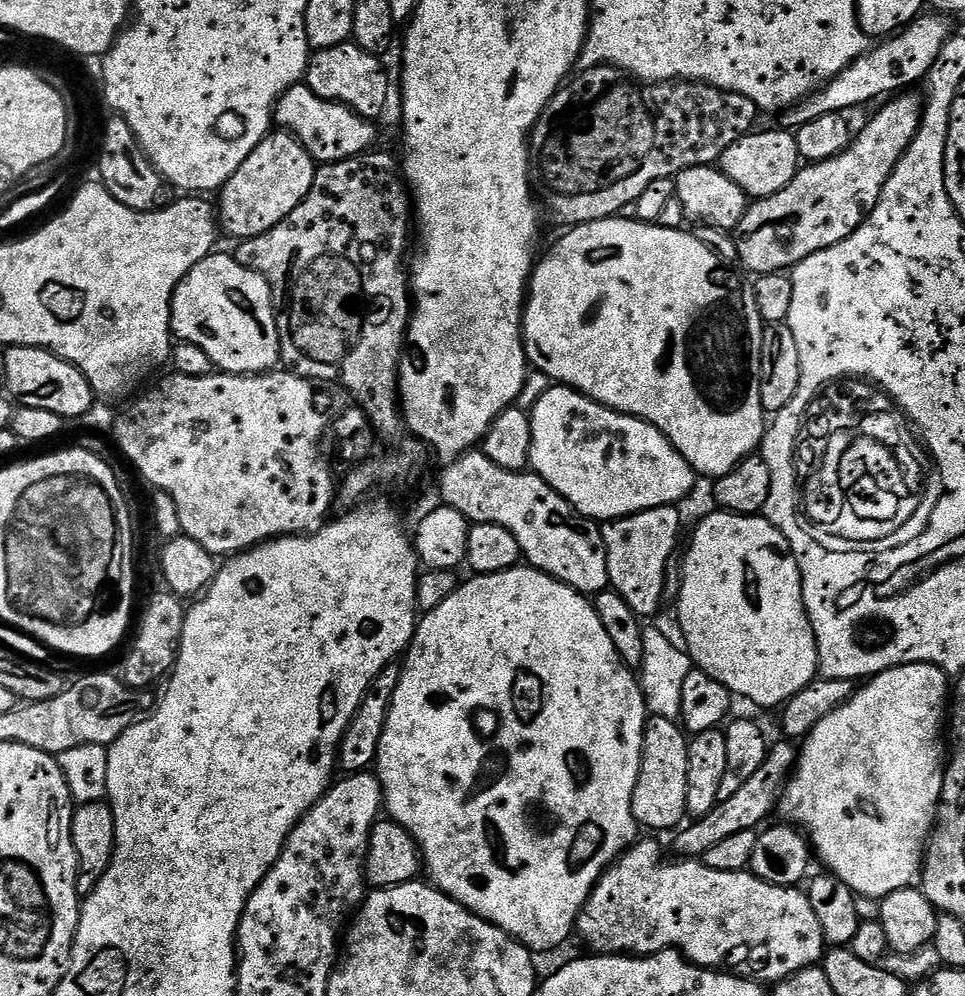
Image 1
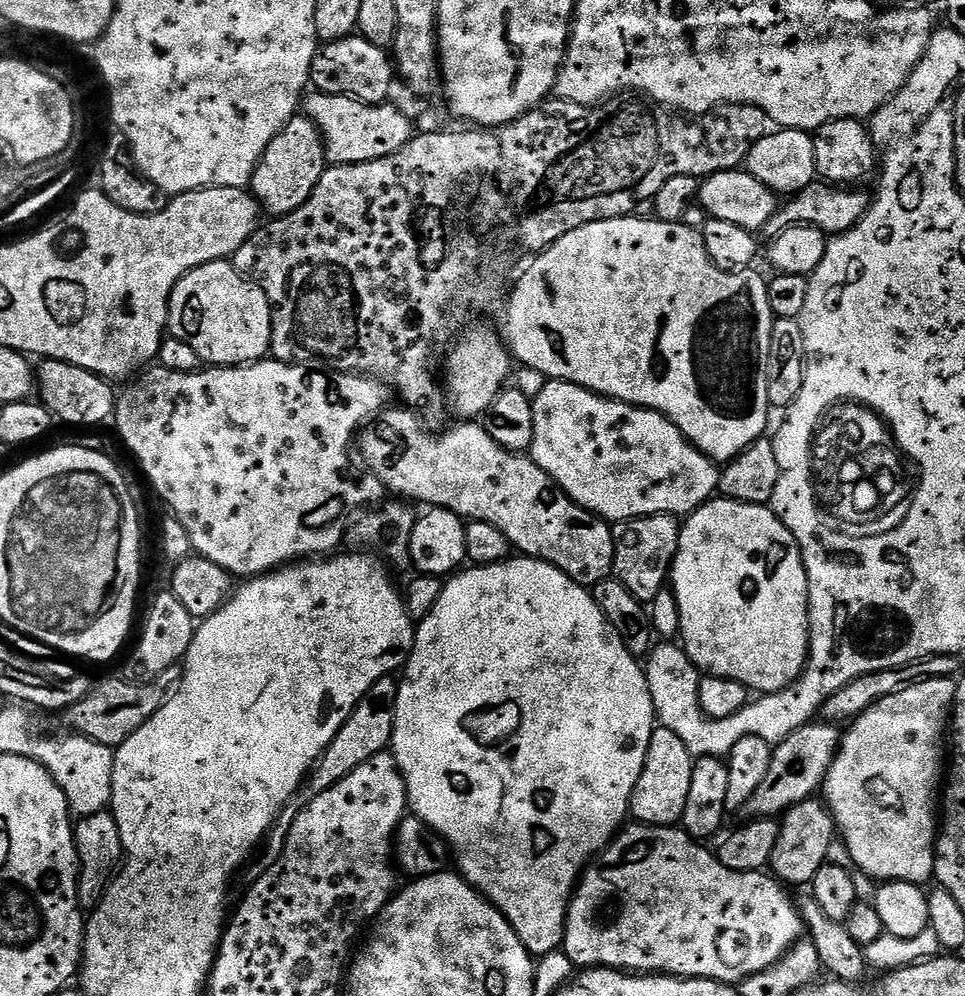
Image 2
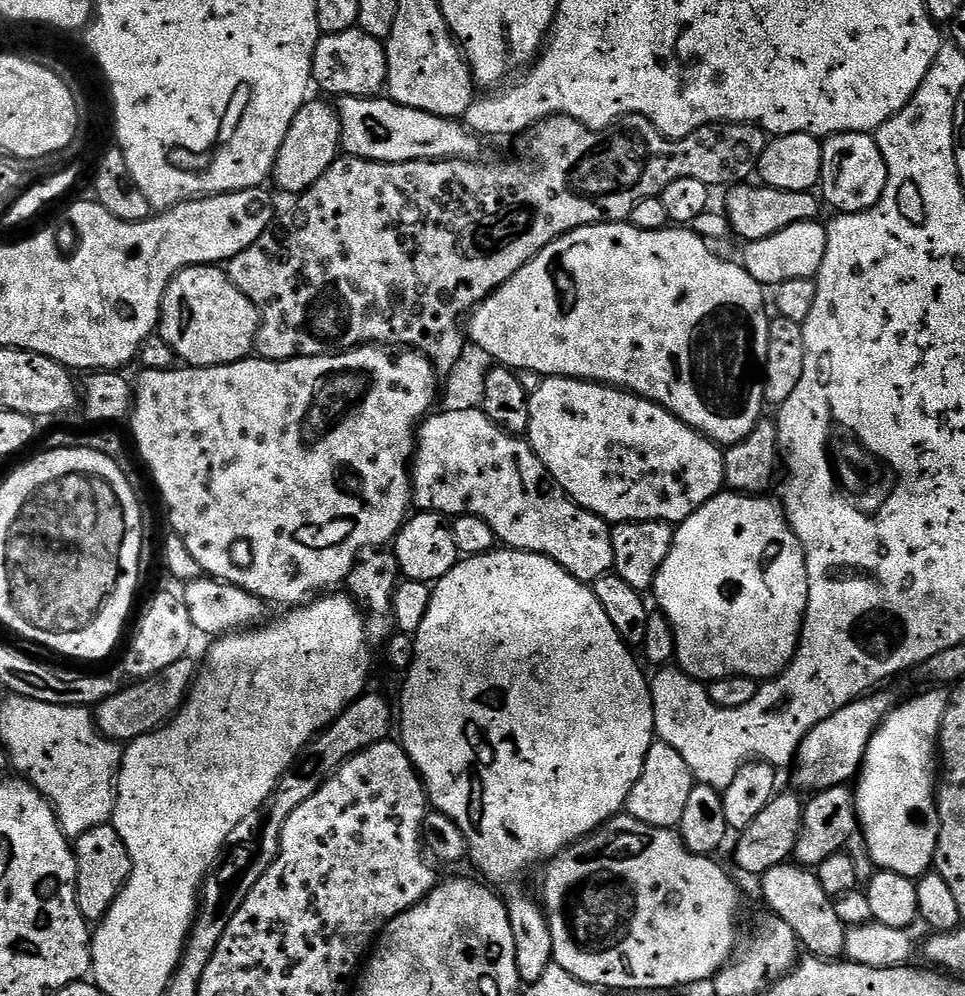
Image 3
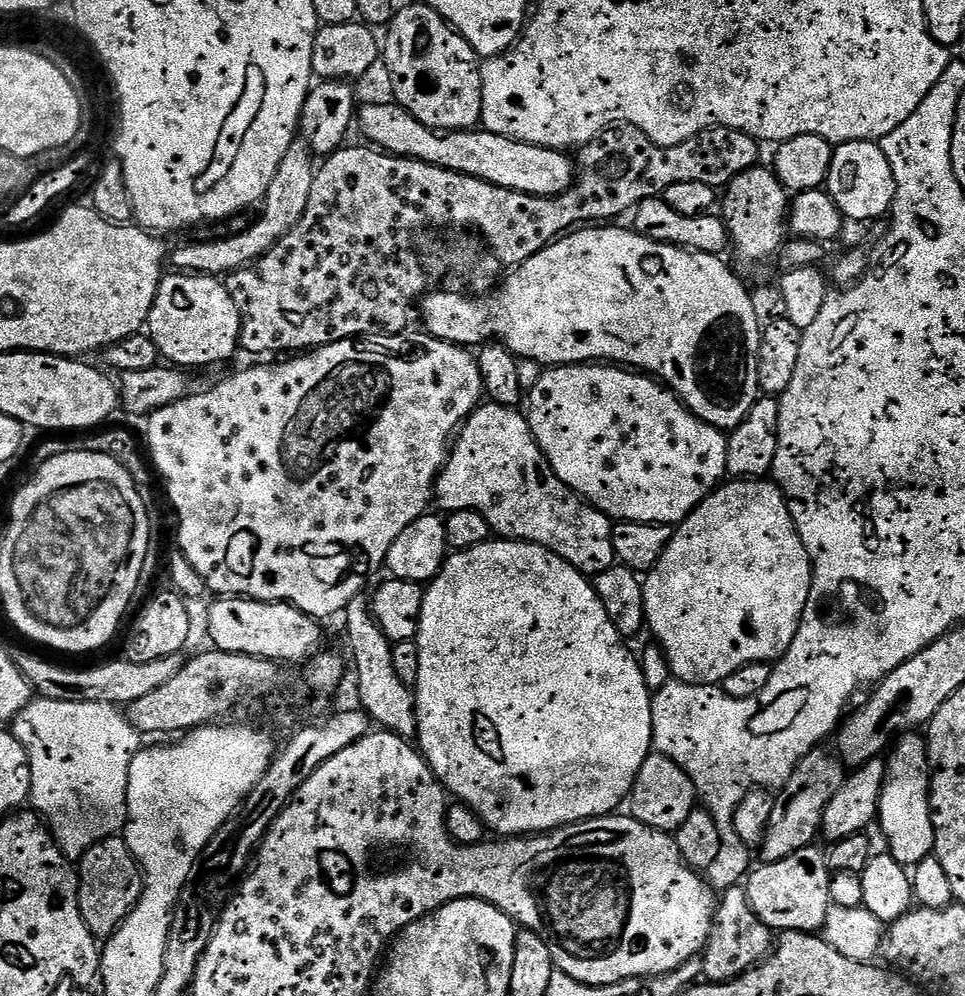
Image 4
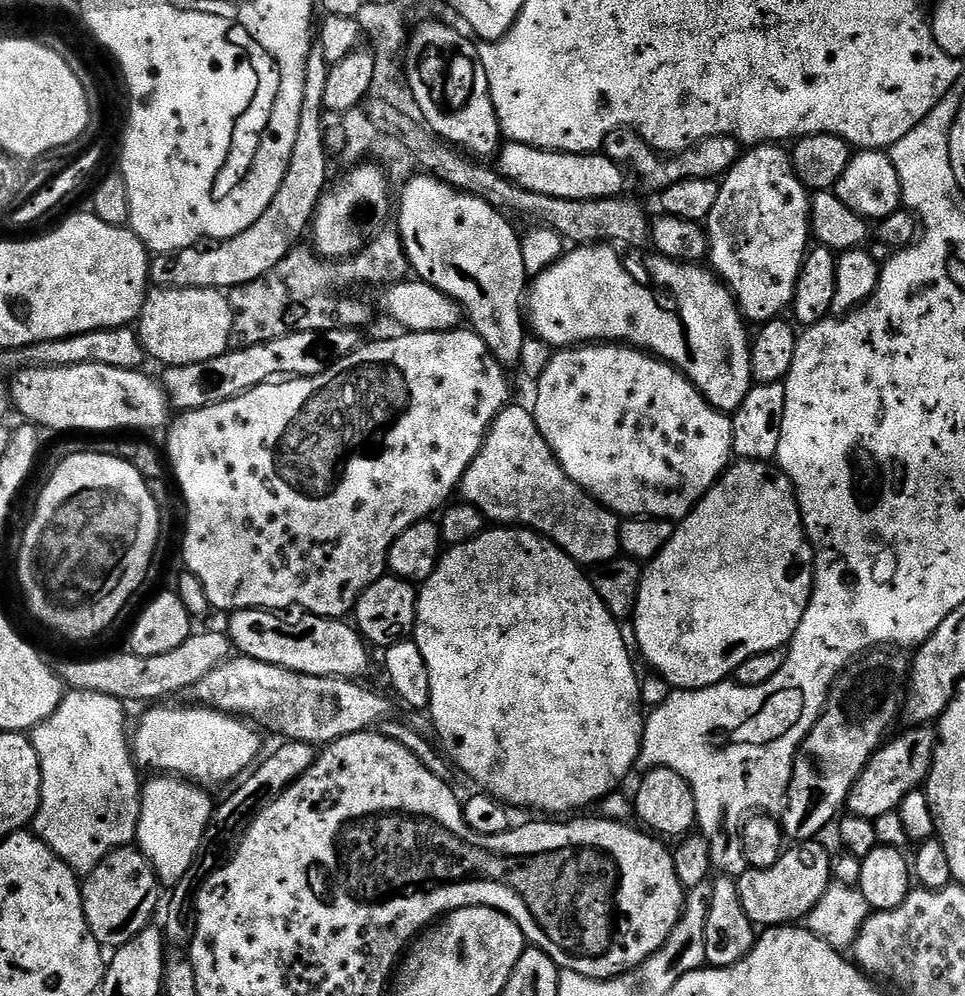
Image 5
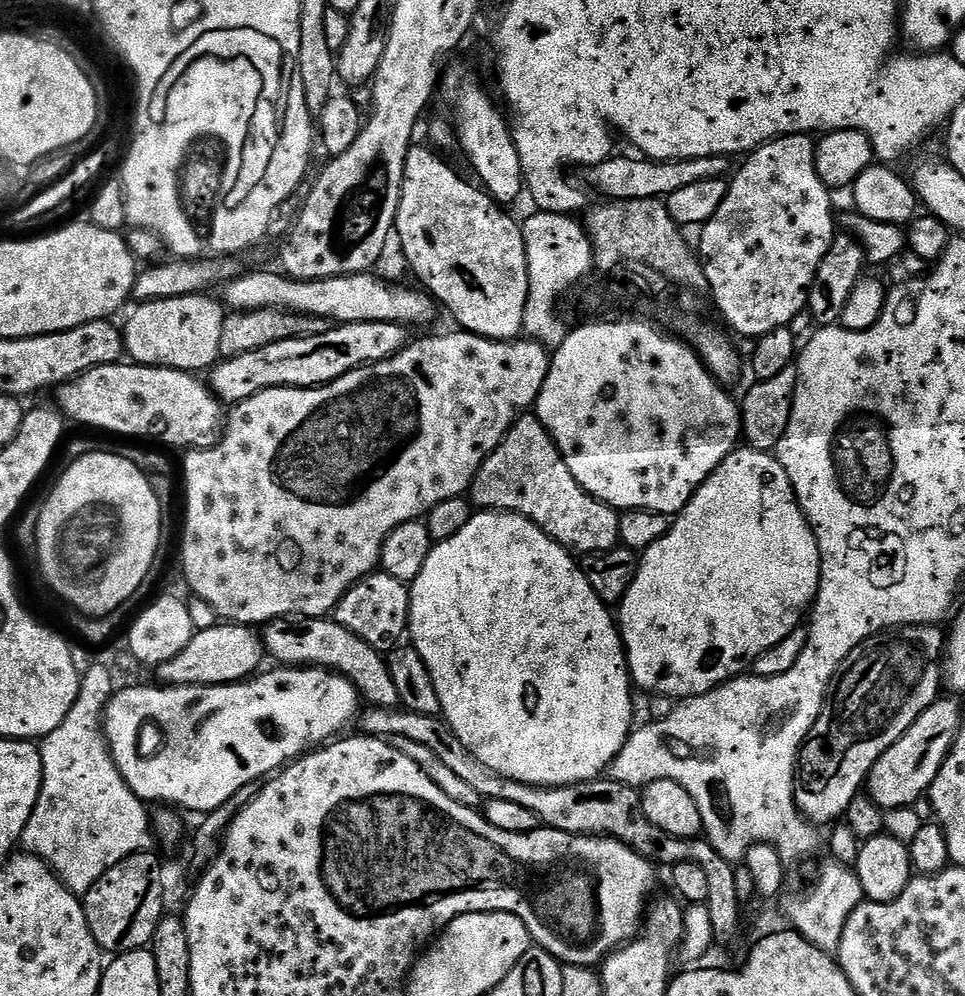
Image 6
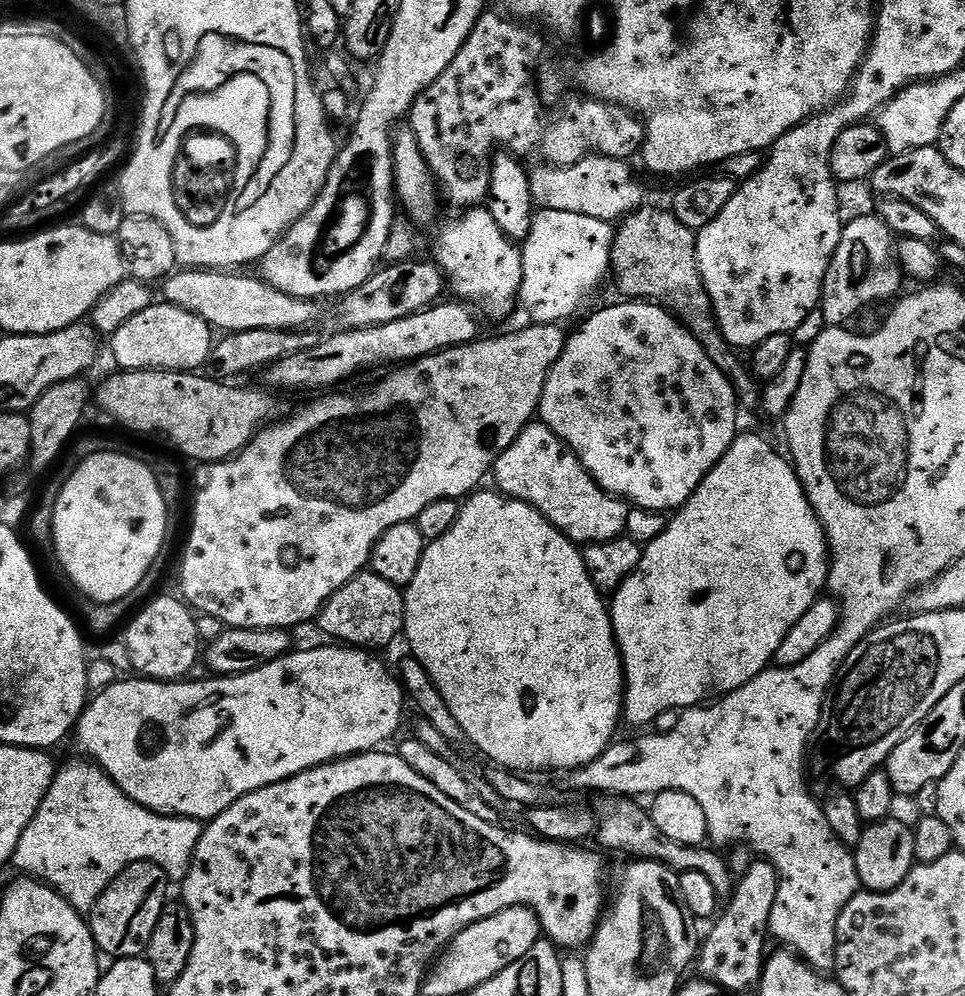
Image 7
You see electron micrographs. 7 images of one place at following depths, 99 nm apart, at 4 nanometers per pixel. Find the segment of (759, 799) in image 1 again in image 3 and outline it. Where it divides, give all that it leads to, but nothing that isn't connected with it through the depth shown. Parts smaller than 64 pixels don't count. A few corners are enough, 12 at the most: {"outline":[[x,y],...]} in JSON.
{"outline":[[865,695],[818,722],[792,780],[813,793],[857,779],[870,738],[894,707]]}

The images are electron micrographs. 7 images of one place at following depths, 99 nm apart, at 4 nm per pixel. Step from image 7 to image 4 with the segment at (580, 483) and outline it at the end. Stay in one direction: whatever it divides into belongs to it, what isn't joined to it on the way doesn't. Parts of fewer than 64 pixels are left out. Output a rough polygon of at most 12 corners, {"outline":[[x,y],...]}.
{"outline":[[484,402],[436,480],[444,514],[589,578],[613,521],[554,474],[527,415]]}

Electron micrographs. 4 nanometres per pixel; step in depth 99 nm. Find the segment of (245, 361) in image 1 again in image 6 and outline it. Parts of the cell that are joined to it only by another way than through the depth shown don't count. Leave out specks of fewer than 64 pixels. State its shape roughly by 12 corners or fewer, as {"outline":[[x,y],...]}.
{"outline":[[201,294],[141,303],[135,363],[193,374],[220,356],[226,312]]}

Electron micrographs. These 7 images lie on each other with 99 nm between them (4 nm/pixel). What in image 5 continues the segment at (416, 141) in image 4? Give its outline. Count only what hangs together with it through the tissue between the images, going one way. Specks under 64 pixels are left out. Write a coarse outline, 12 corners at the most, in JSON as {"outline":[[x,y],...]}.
{"outline":[[508,142],[498,171],[535,194],[619,197],[626,172],[590,152]]}

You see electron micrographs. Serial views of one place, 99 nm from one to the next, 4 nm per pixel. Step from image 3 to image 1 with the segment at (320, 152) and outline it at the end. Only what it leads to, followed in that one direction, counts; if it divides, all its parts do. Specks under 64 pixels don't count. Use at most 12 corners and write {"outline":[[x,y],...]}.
{"outline":[[276,130],[219,189],[219,227],[266,234],[304,201],[311,154]]}

